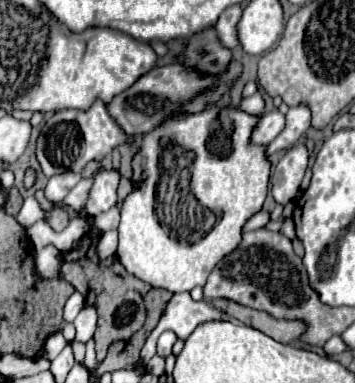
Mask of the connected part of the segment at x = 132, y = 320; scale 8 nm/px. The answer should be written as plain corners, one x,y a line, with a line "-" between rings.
82,236
78,248
62,254
60,264
60,276
64,276
68,282
74,284
74,288
86,298
88,306
96,306
98,310
98,328
94,334
96,340
96,356
102,360
106,356
106,350
116,340
130,340
134,332
138,332
146,320
146,306
142,300
142,294
136,290
136,278
126,272
126,268
120,266
118,256
102,260
96,254
98,238

